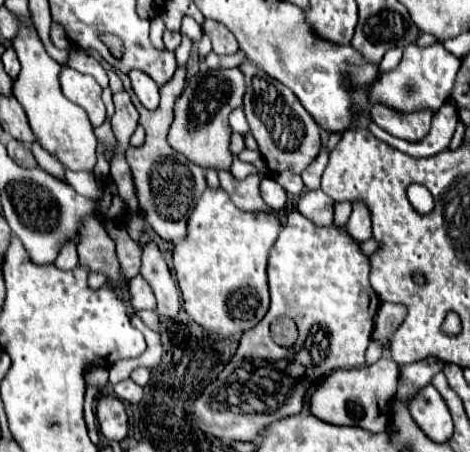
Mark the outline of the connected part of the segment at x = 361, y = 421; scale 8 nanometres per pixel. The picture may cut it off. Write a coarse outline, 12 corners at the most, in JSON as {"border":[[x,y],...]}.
{"border":[[397,363],[332,372],[311,413],[337,426],[385,431]]}

